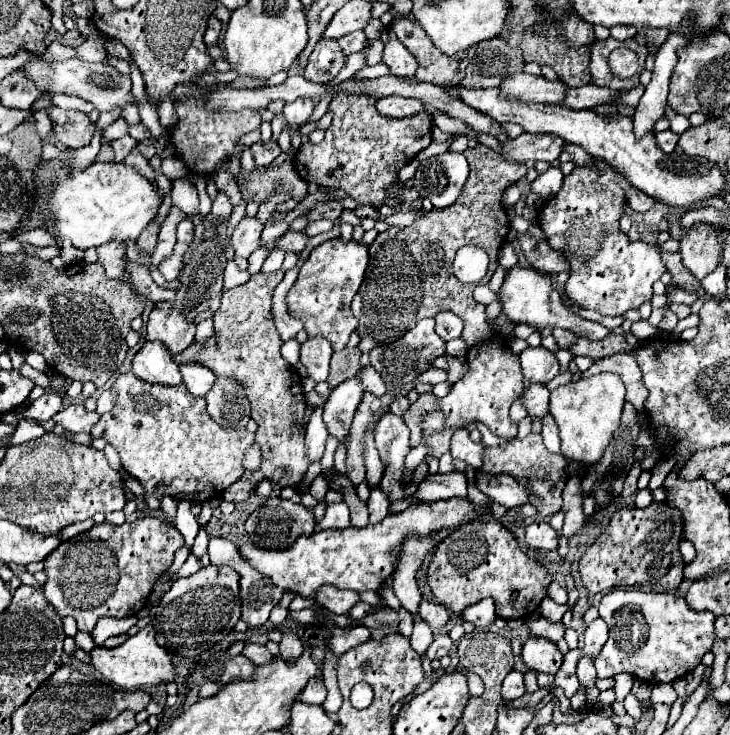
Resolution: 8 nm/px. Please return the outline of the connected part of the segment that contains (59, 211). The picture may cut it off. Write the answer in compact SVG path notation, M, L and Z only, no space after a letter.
M96 162L82 172L70 172L52 184L44 228L54 230L60 242L70 240L74 248L98 248L108 242L136 240L156 216L162 200L156 188L132 168L114 162Z

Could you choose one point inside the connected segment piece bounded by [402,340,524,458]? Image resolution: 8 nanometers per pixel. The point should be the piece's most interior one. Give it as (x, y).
(494, 380)

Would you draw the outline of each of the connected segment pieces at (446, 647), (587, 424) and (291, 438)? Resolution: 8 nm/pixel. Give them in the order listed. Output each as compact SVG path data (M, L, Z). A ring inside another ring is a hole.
M442 634L442 636L436 636L436 638L434 638L434 644L426 650L426 656L428 656L430 660L440 660L442 656L446 656L446 654L450 652L450 648L452 648L450 636L448 636L448 634Z
M598 374L590 378L580 378L566 386L558 386L550 392L550 414L554 416L560 438L562 454L570 460L594 466L604 456L604 450L612 442L616 428L620 426L620 416L624 408L624 384L620 376Z
M284 270L272 274L254 274L246 284L236 286L232 292L222 292L222 304L214 314L212 342L194 342L178 356L172 356L176 364L202 364L210 368L218 378L226 376L236 380L252 406L252 420L258 424L254 444L262 452L262 464L258 470L246 470L242 478L222 492L226 502L238 504L246 500L262 480L270 480L280 486L298 486L306 468L306 444L304 440L304 392L298 372L280 356L282 340L272 322L272 292L284 278Z

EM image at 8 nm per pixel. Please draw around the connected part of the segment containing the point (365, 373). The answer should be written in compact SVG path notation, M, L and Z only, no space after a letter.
M372 366L362 368L362 370L358 372L358 378L360 378L360 384L362 384L362 388L364 388L366 392L372 392L374 396L384 396L386 386L384 386L380 374L378 374Z

